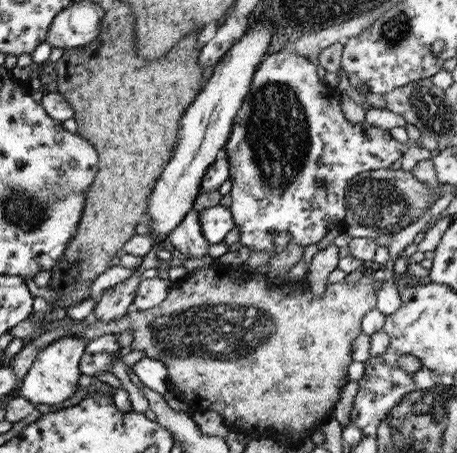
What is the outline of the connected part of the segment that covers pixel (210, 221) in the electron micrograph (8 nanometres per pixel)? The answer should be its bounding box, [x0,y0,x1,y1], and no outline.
[199,204,235,244]

